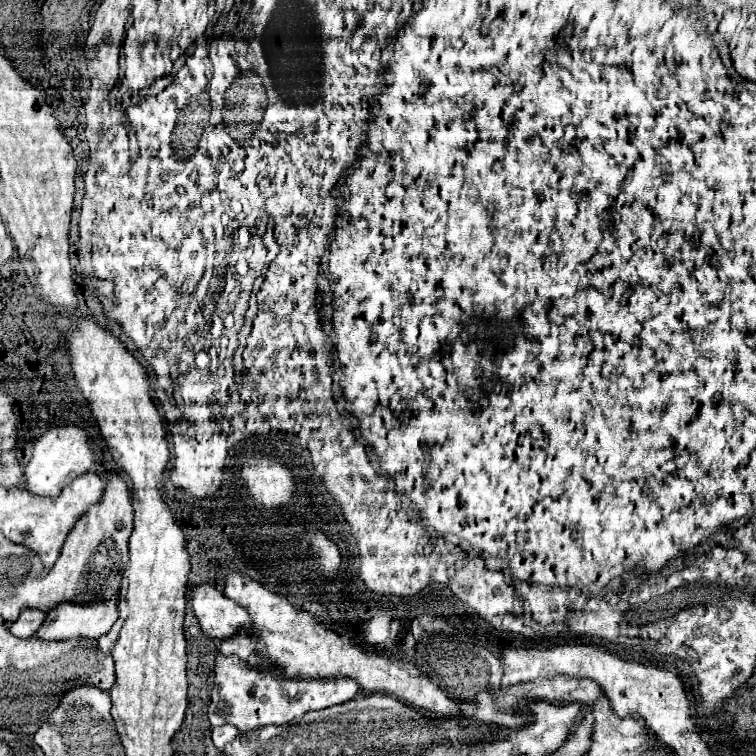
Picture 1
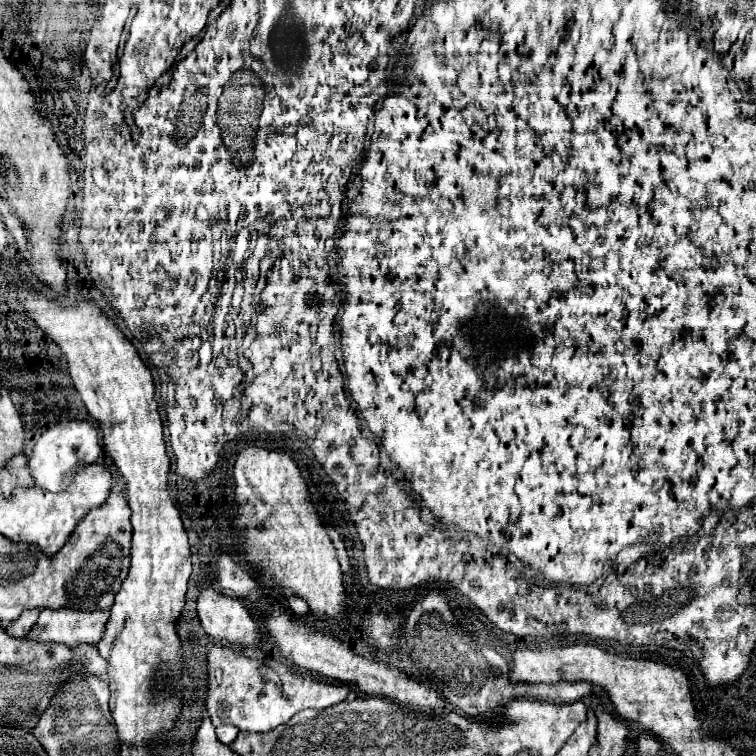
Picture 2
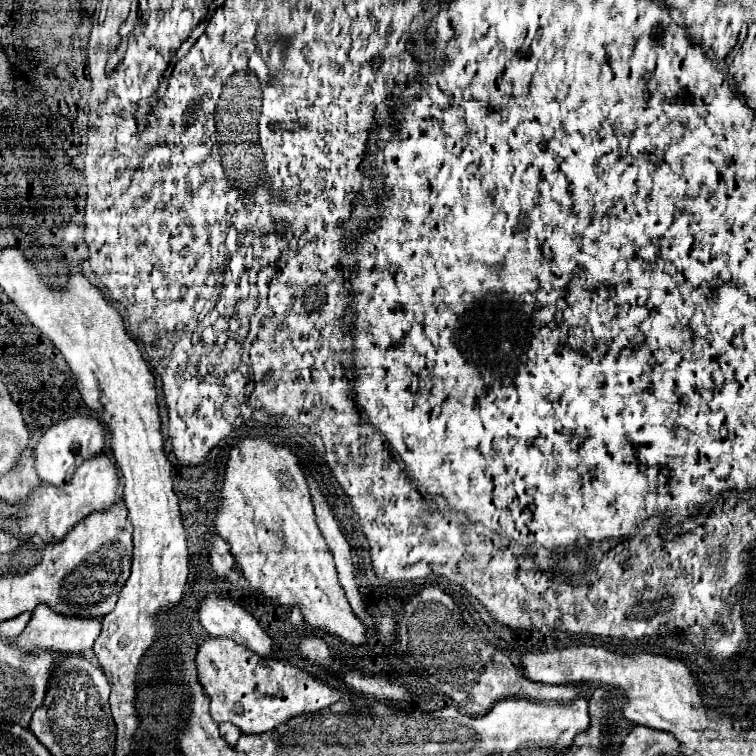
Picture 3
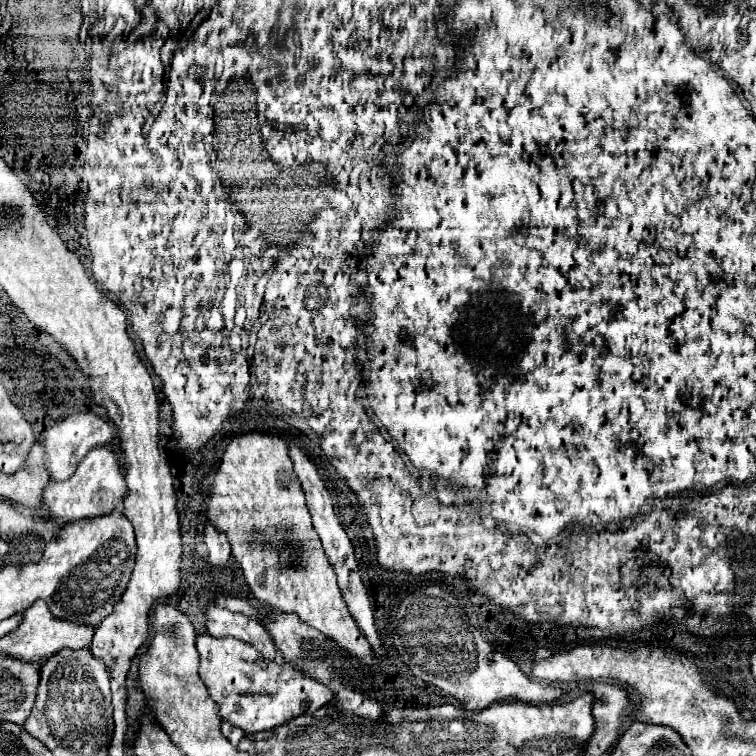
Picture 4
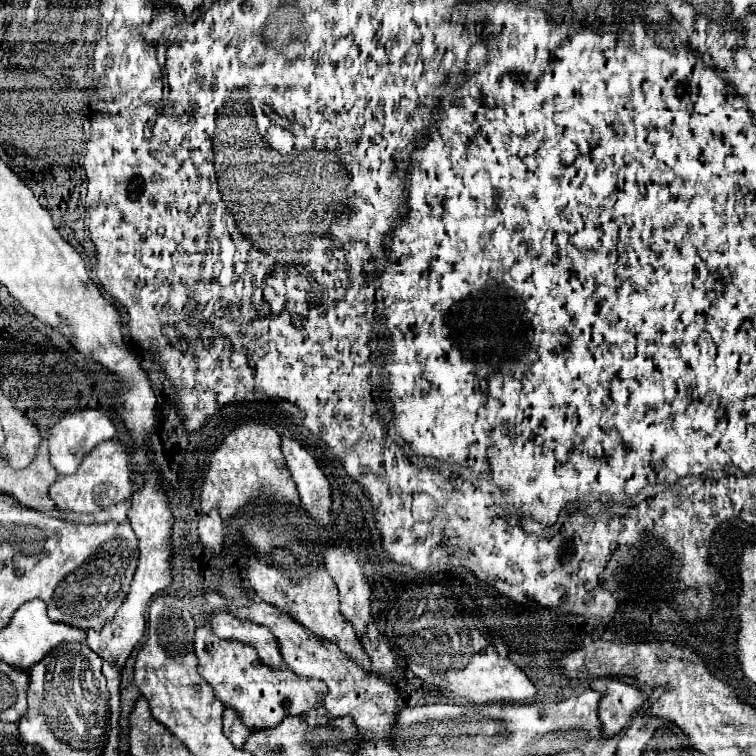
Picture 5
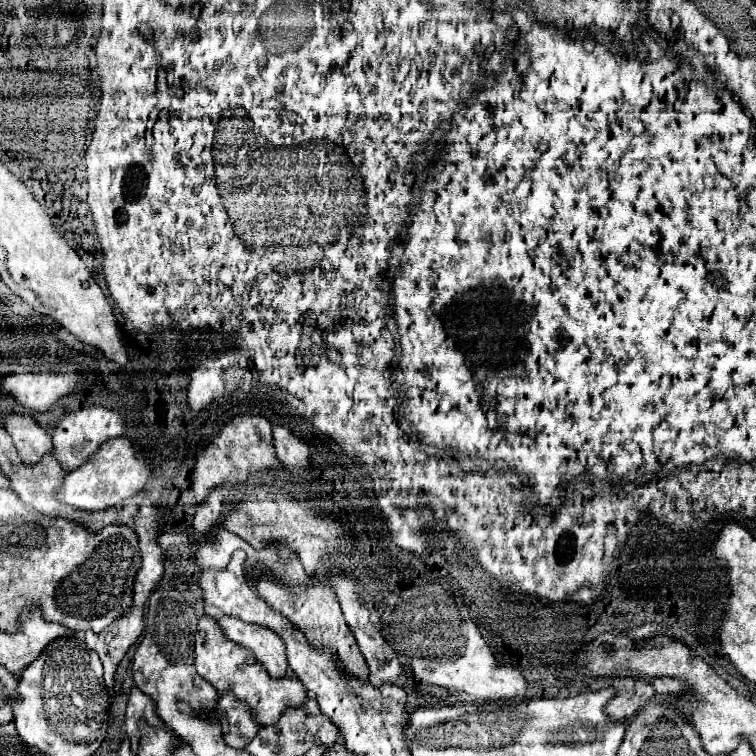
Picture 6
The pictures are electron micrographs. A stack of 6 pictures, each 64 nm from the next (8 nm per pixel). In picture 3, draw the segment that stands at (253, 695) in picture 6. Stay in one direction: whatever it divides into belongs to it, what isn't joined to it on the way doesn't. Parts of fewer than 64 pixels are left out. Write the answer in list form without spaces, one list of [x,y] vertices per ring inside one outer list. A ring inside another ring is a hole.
[[[210,638],[202,642],[196,664],[204,694],[210,698],[212,720],[218,724],[230,722],[244,734],[268,732],[298,714],[328,708],[342,698],[338,690],[312,678],[308,672],[288,662],[264,660],[256,652],[226,638]]]

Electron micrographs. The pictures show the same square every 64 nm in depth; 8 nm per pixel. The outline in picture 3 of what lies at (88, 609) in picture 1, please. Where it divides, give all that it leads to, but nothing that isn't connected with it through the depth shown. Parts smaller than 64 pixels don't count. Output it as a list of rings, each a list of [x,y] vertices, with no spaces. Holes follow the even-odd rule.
[[[40,604],[32,612],[32,620],[28,622],[26,630],[16,638],[16,644],[22,650],[34,650],[34,648],[54,648],[62,652],[80,652],[90,650],[94,640],[100,636],[102,630],[102,618],[76,618],[76,616],[64,616],[52,612],[48,606]]]

